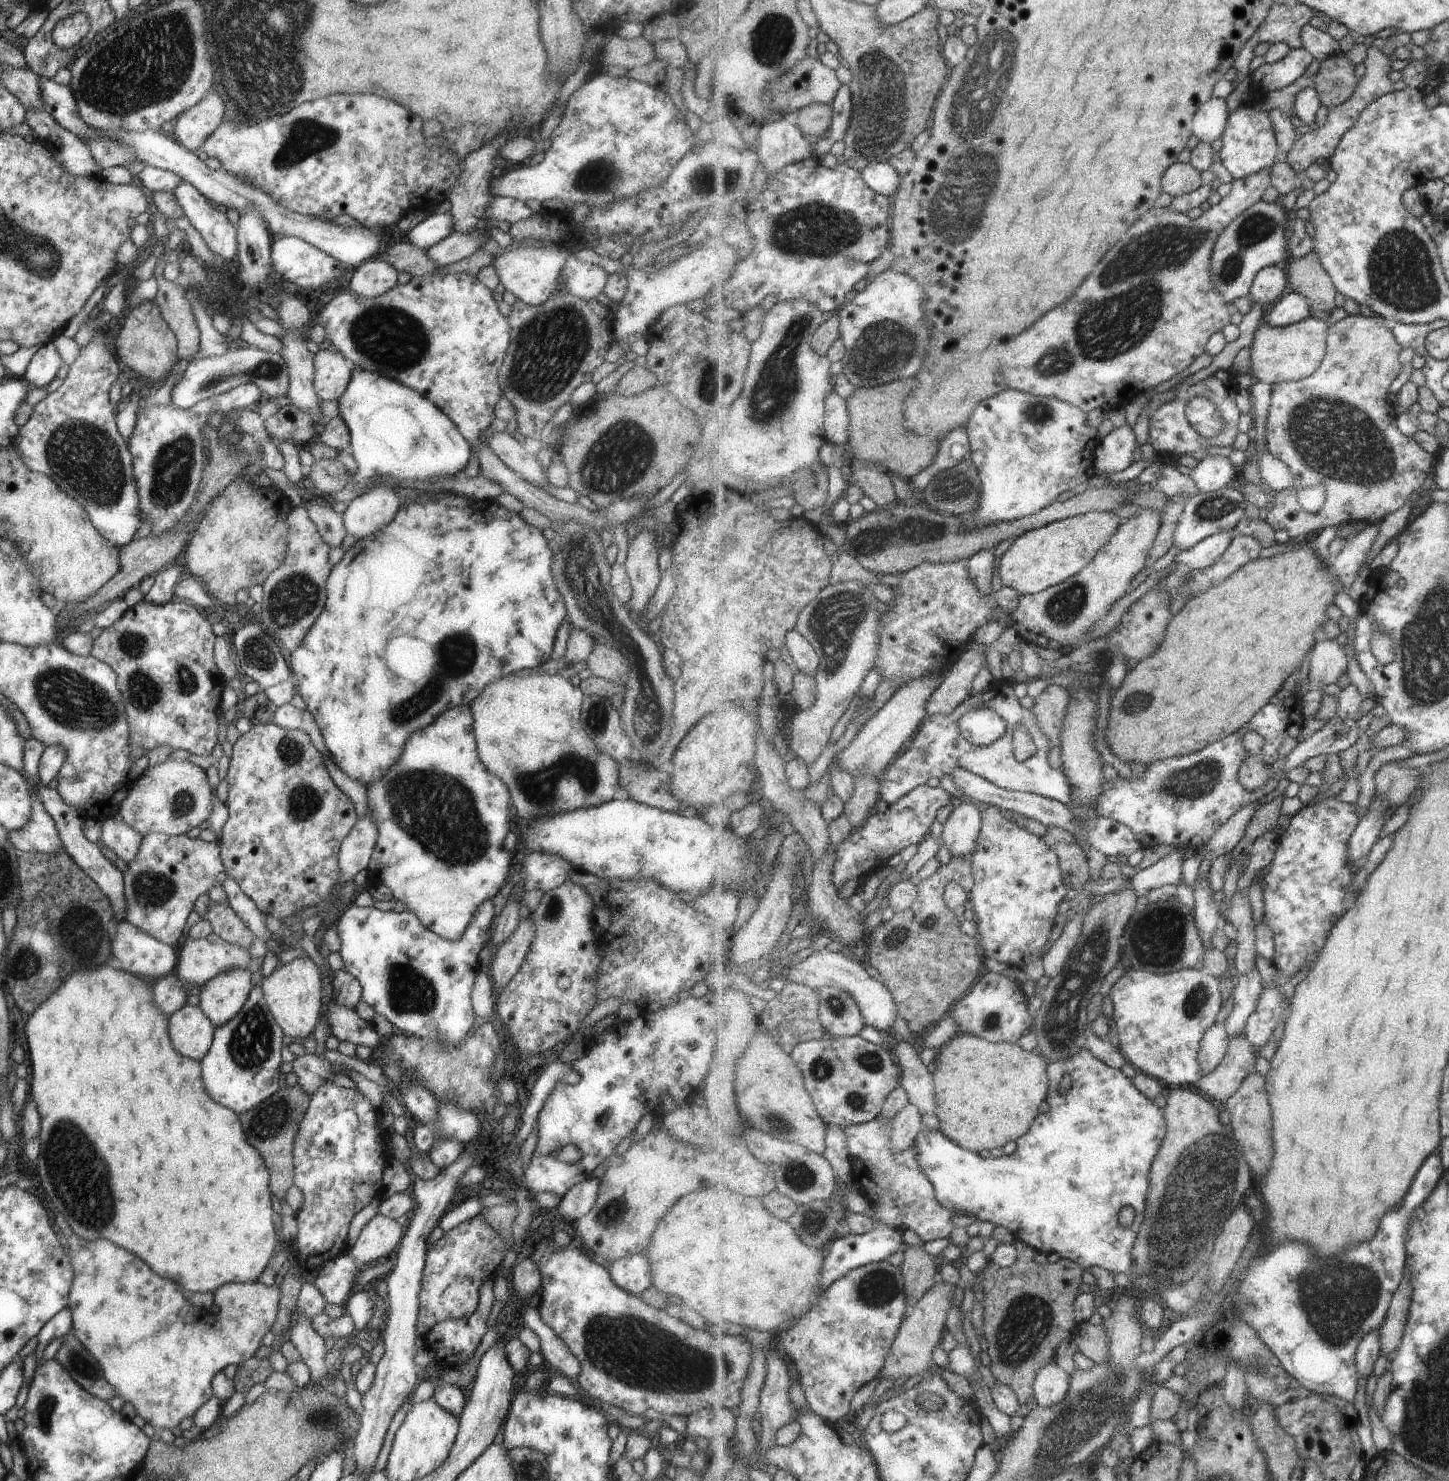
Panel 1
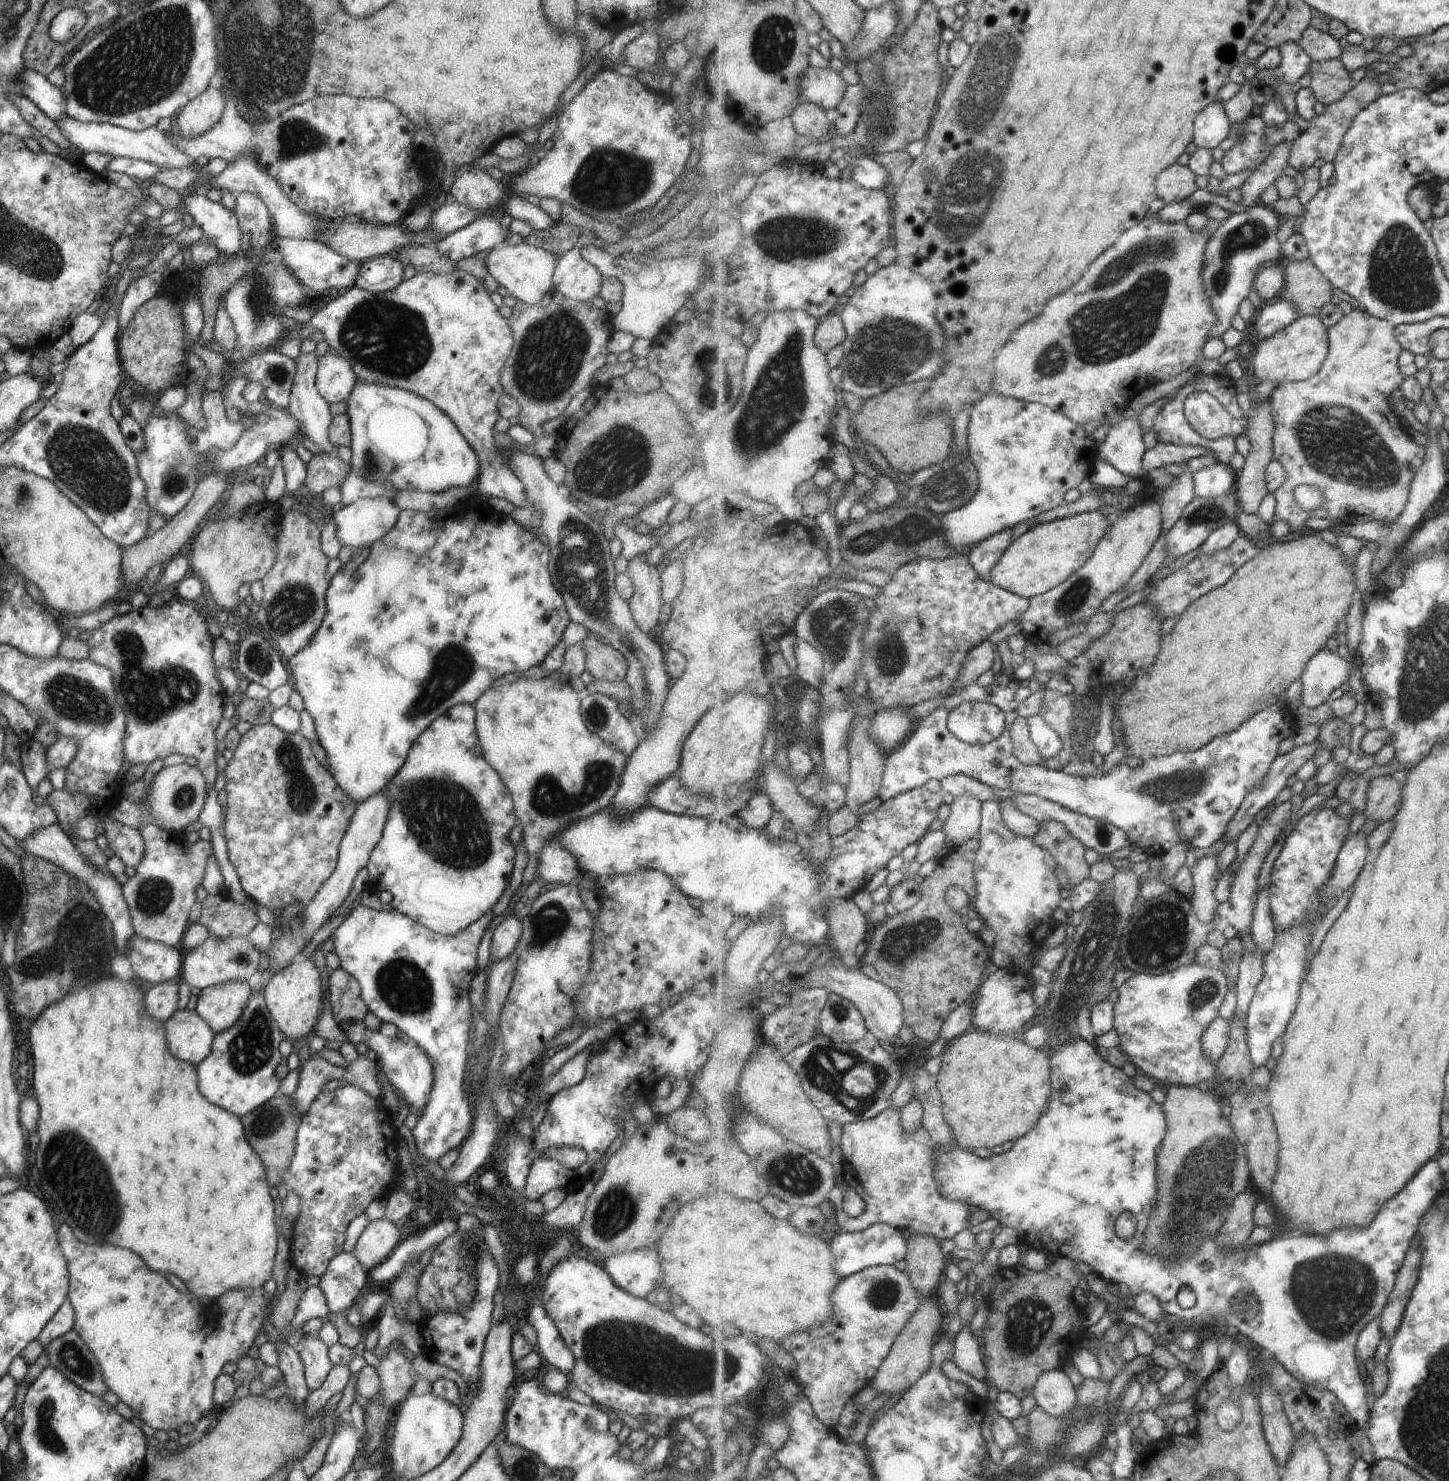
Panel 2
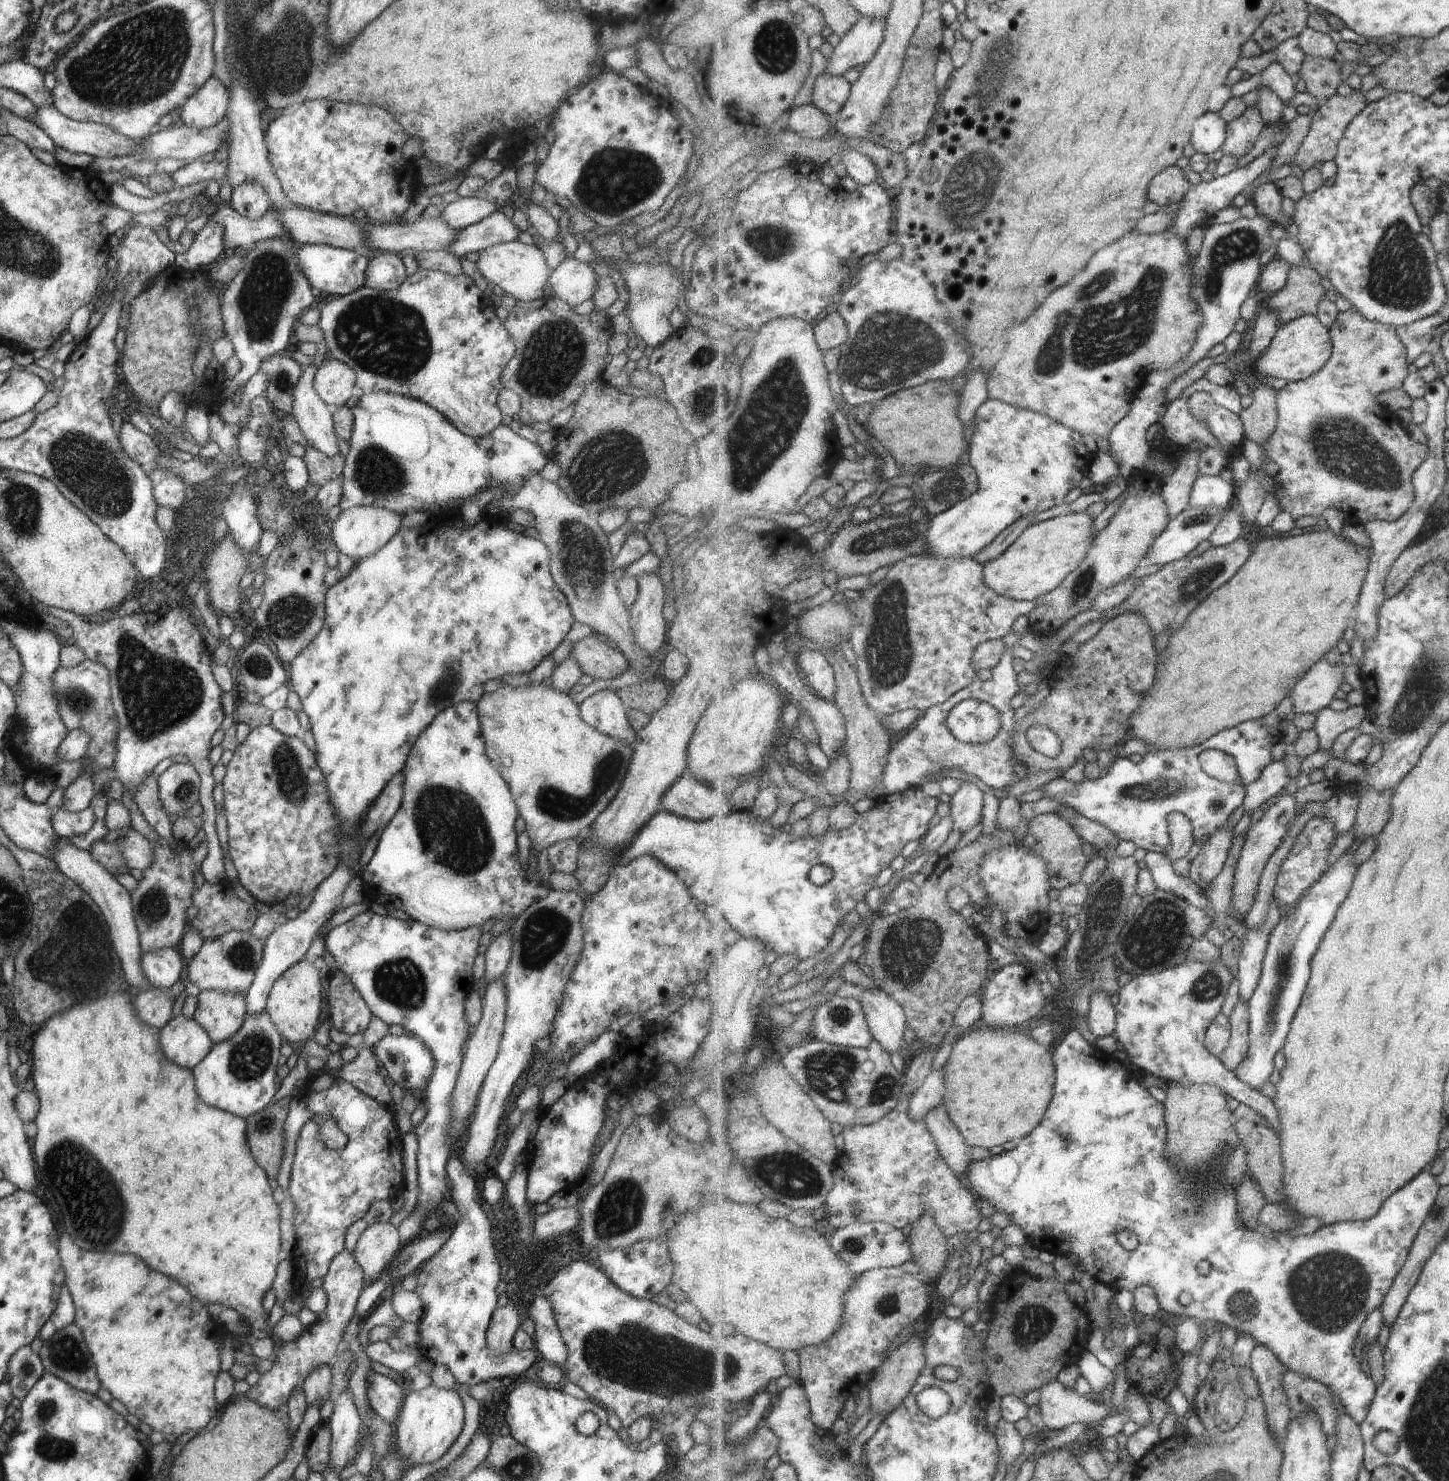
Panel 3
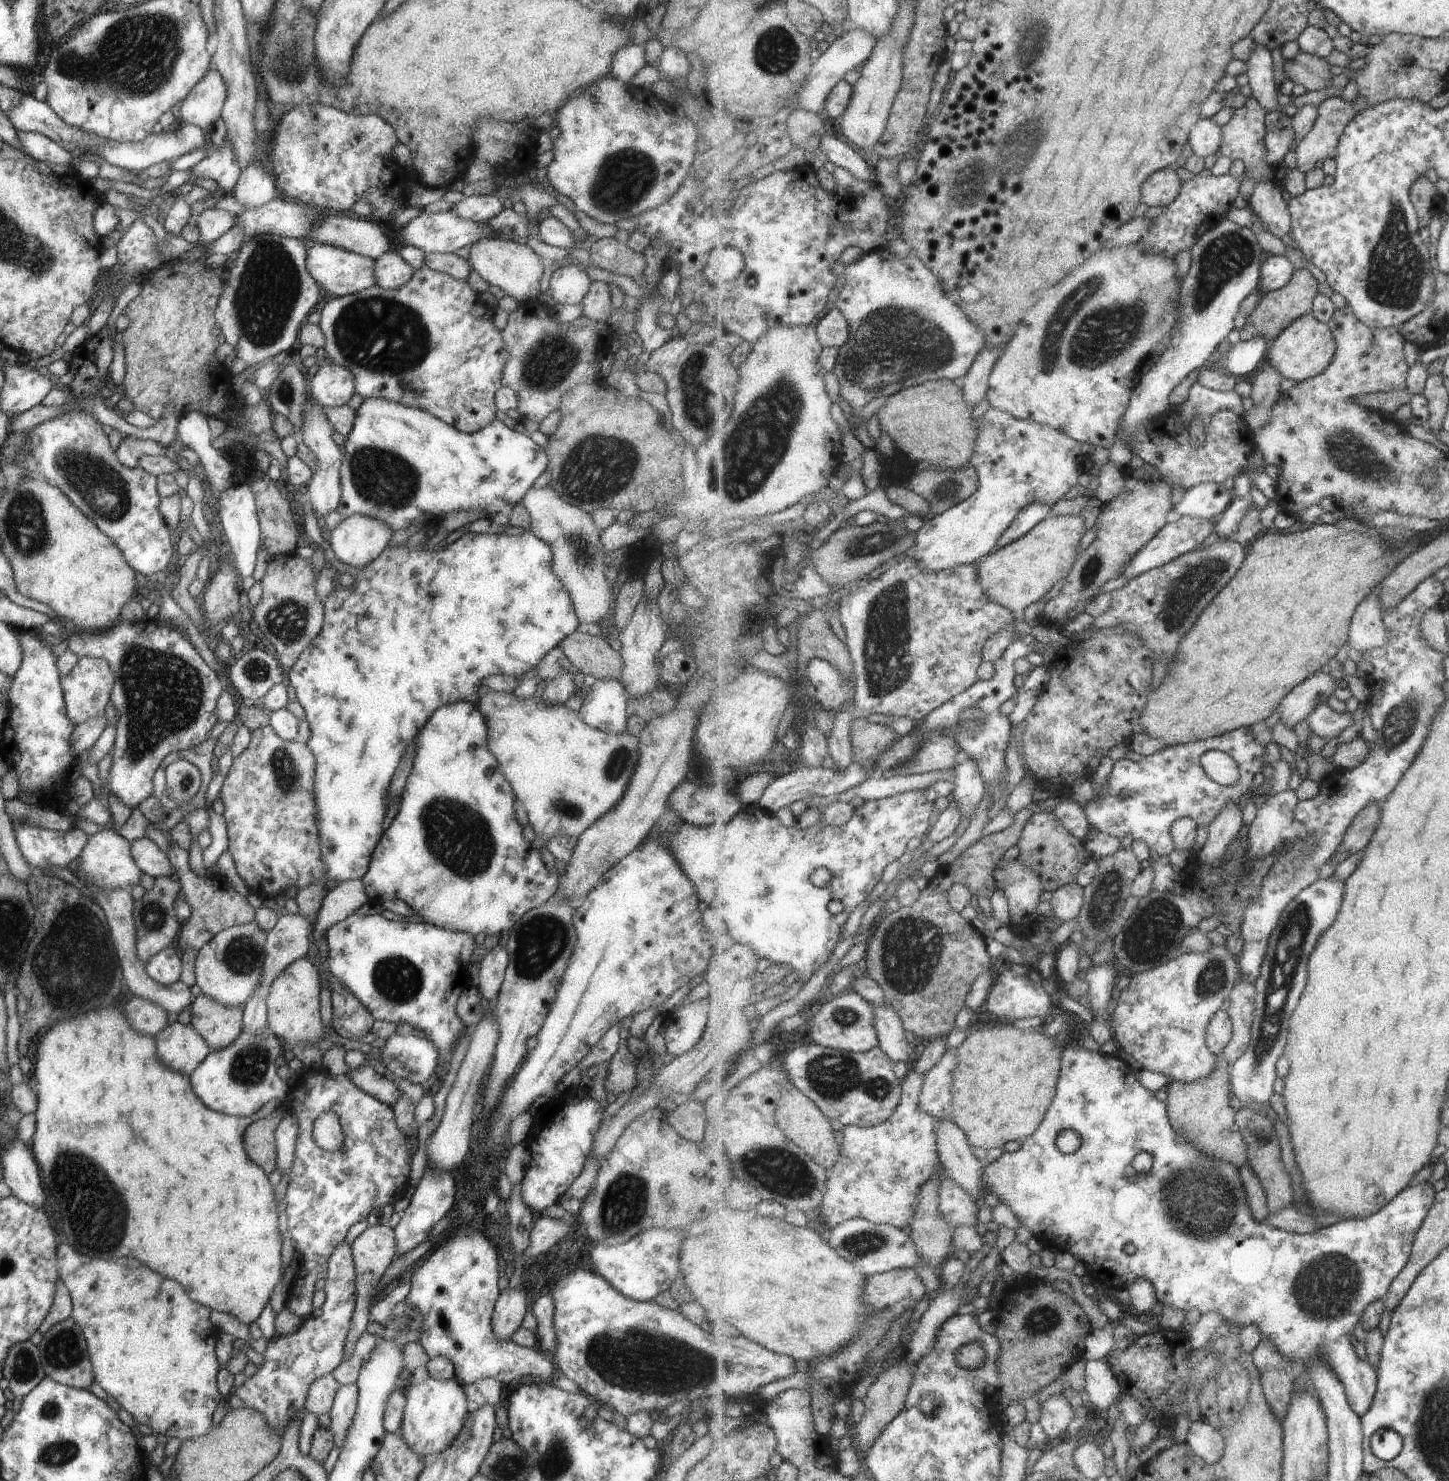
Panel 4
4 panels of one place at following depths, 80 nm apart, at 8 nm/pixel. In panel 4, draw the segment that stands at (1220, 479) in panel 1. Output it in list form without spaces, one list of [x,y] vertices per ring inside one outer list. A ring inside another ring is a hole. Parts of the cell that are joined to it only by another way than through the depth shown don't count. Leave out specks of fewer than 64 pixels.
[[[1215,482],[1199,484],[1185,492],[1183,500],[1174,506],[1173,518],[1198,518],[1216,521],[1235,499],[1233,492]]]

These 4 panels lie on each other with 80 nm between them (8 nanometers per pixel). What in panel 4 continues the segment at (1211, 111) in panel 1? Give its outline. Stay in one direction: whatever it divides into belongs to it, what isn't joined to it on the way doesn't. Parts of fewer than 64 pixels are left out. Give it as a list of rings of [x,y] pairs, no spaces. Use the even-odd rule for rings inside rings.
[[[1208,118],[1197,122],[1189,136],[1189,142],[1194,155],[1204,159],[1217,154],[1217,150],[1222,146],[1222,137],[1221,126],[1217,126],[1212,118]]]

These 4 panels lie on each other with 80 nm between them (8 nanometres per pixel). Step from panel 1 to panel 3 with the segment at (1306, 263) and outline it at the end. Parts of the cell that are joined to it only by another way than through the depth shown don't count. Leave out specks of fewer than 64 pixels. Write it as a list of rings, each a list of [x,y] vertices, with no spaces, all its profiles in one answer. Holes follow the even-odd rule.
[[[1302,263],[1300,266],[1294,266],[1292,273],[1289,274],[1289,282],[1284,290],[1273,294],[1267,301],[1267,311],[1273,310],[1279,320],[1281,326],[1297,320],[1297,318],[1305,317],[1306,315],[1317,315],[1320,307],[1321,298],[1325,297],[1325,288],[1321,286],[1321,276],[1314,270],[1310,264]]]

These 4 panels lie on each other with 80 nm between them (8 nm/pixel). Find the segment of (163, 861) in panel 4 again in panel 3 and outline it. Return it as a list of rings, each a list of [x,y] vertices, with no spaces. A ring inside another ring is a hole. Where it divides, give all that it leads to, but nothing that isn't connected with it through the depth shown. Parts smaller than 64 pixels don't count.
[[[135,830],[119,836],[114,842],[117,842],[117,846],[121,846],[125,866],[129,866],[129,869],[143,871],[151,866],[151,862],[153,862],[151,842]]]

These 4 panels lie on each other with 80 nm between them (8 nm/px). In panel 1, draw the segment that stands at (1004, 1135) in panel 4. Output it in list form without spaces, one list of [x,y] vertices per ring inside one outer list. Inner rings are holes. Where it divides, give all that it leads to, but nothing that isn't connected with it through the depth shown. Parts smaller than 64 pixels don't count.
[[[961,1033],[936,1053],[933,1079],[937,1088],[937,1104],[942,1133],[958,1146],[981,1152],[1001,1148],[1029,1133],[1033,1120],[1040,1116],[1048,1100],[1050,1079],[1047,1058],[1037,1050],[1027,1052],[1009,1042],[991,1043],[979,1036]]]

